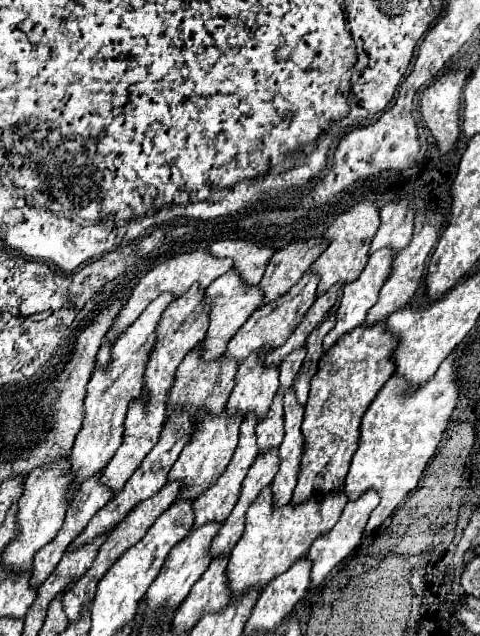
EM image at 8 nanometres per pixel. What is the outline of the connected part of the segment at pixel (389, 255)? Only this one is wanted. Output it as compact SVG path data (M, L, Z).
M379 249L369 257L369 263L363 269L363 273L355 281L343 287L343 297L337 309L337 325L323 339L325 351L337 339L341 339L345 333L349 333L351 329L355 329L365 321L367 311L375 305L383 283L391 275L391 263L393 263L393 251Z

